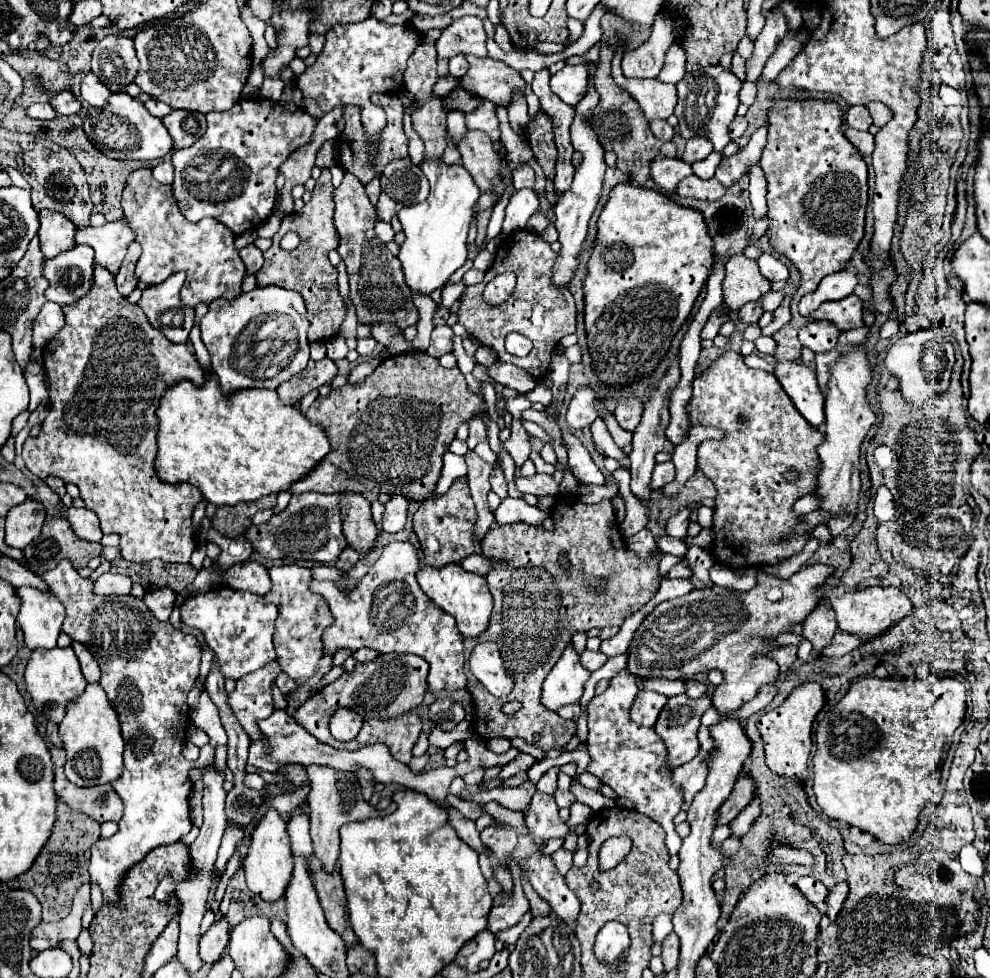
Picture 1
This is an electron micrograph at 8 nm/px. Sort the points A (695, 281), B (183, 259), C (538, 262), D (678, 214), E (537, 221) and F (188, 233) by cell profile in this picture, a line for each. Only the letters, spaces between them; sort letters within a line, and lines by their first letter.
A D
B F
C
E

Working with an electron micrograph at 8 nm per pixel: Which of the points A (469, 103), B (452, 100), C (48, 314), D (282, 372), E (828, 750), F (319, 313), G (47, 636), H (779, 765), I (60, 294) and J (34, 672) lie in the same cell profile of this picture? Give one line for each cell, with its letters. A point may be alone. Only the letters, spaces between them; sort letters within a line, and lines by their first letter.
A B
C
D
E
F
G
H
I
J

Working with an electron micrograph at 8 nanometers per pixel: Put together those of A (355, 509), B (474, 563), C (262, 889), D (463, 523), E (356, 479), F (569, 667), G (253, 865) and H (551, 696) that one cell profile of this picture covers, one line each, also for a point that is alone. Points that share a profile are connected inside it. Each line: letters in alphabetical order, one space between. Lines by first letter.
A
B
C G
D
E
F H

